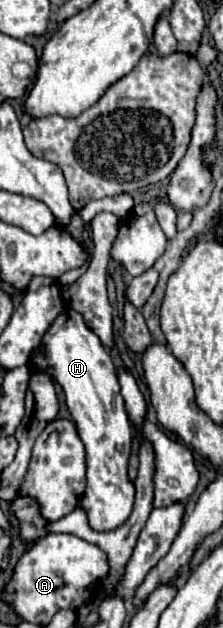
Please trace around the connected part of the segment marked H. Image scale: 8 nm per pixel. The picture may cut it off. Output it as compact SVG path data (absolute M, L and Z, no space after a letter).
M67 308L55 318L55 322L43 334L41 346L43 348L33 350L31 366L47 372L55 382L61 384L67 396L67 408L77 422L81 440L85 442L89 470L87 490L79 506L87 512L89 526L95 532L115 530L129 518L135 500L135 486L127 476L133 428L119 392L115 364L101 340L73 308Z

